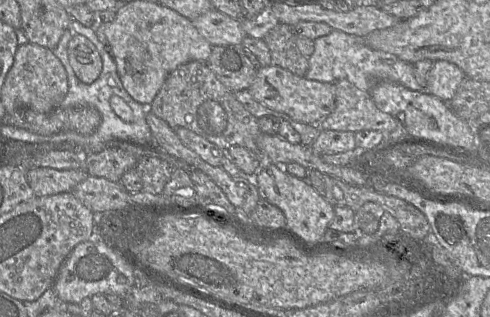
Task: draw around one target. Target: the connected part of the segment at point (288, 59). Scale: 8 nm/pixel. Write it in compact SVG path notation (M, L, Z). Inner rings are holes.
M279 23L263 39L270 50L272 65L305 77L309 67L308 58L296 46L292 26Z

